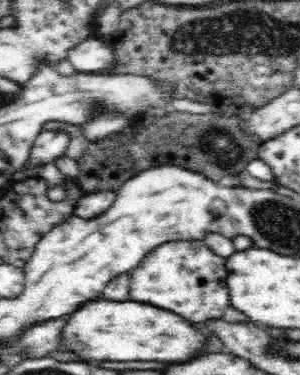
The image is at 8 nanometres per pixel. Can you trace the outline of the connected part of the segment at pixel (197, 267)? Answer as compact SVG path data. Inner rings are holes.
M166 242L131 272L129 296L135 302L171 310L189 322L221 318L223 310L229 308L227 286L219 286L225 278L225 264L226 258L211 252L203 242Z

